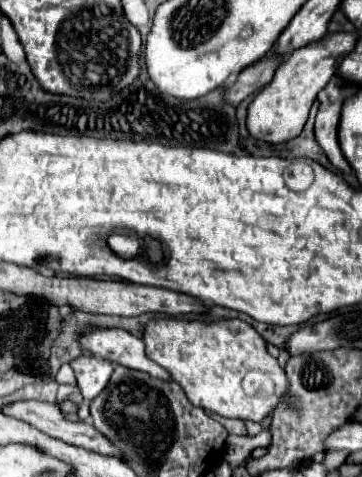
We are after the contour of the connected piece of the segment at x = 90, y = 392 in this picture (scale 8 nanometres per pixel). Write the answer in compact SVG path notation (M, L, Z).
M81 355L79 359L71 361L71 367L85 403L93 401L105 389L114 370L107 359L99 359L95 355Z

